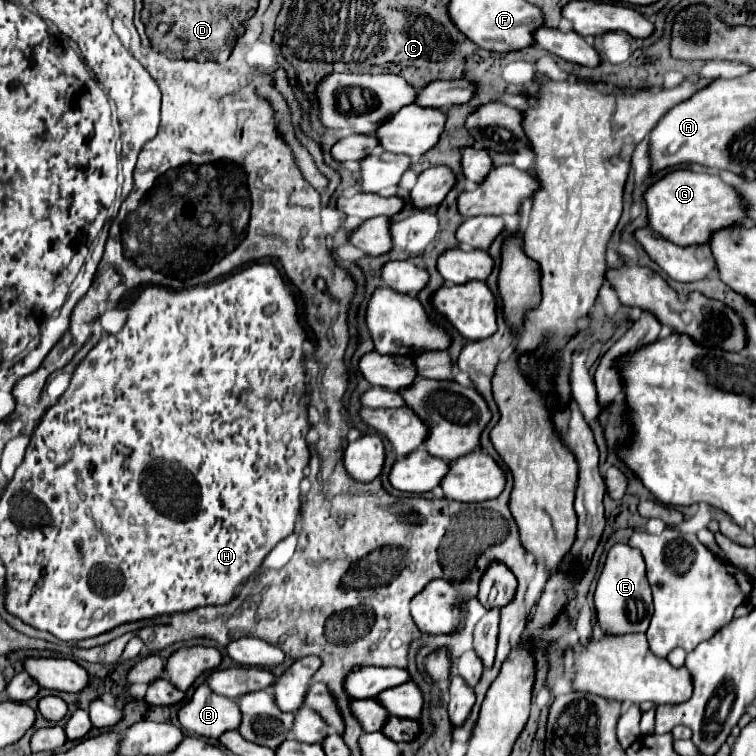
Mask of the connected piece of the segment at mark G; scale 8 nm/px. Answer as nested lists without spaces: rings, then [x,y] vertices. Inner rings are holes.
[[[691,170],[669,172],[645,192],[645,202],[649,210],[649,226],[679,246],[709,244],[717,230],[747,224],[747,210],[739,192],[725,186],[715,174],[699,174]]]

